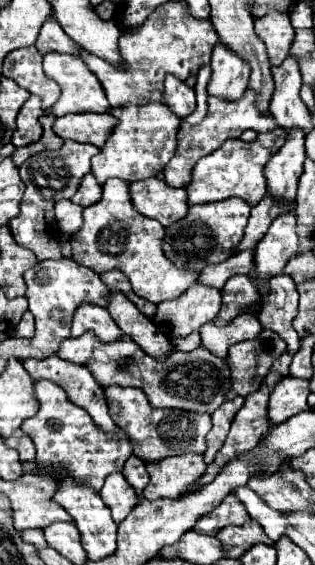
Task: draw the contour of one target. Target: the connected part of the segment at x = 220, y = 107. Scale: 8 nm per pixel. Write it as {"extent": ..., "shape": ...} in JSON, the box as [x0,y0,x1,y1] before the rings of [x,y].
{"extent":[163,89,277,187],"shape":[[[251,89],[239,101],[221,101],[217,97],[209,97],[207,117],[199,125],[181,123],[179,133],[177,133],[177,151],[175,151],[173,159],[167,163],[167,167],[163,169],[165,183],[169,187],[187,187],[191,183],[191,171],[193,171],[195,163],[201,157],[209,155],[211,151],[219,149],[223,145],[223,141],[227,141],[227,139],[239,139],[241,133],[247,131],[247,129],[253,129],[253,131],[261,133],[261,131],[273,131],[275,127],[277,127],[275,119],[259,115],[259,111],[255,107],[255,93]]]}

